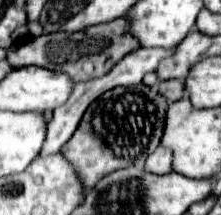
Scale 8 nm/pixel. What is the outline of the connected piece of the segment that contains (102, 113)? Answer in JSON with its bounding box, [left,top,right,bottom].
[61,83,167,187]

